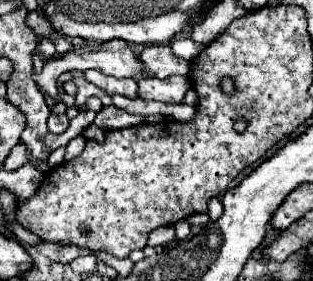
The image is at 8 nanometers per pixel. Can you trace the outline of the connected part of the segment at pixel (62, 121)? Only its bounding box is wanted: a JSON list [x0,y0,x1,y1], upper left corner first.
[48,115,70,133]

